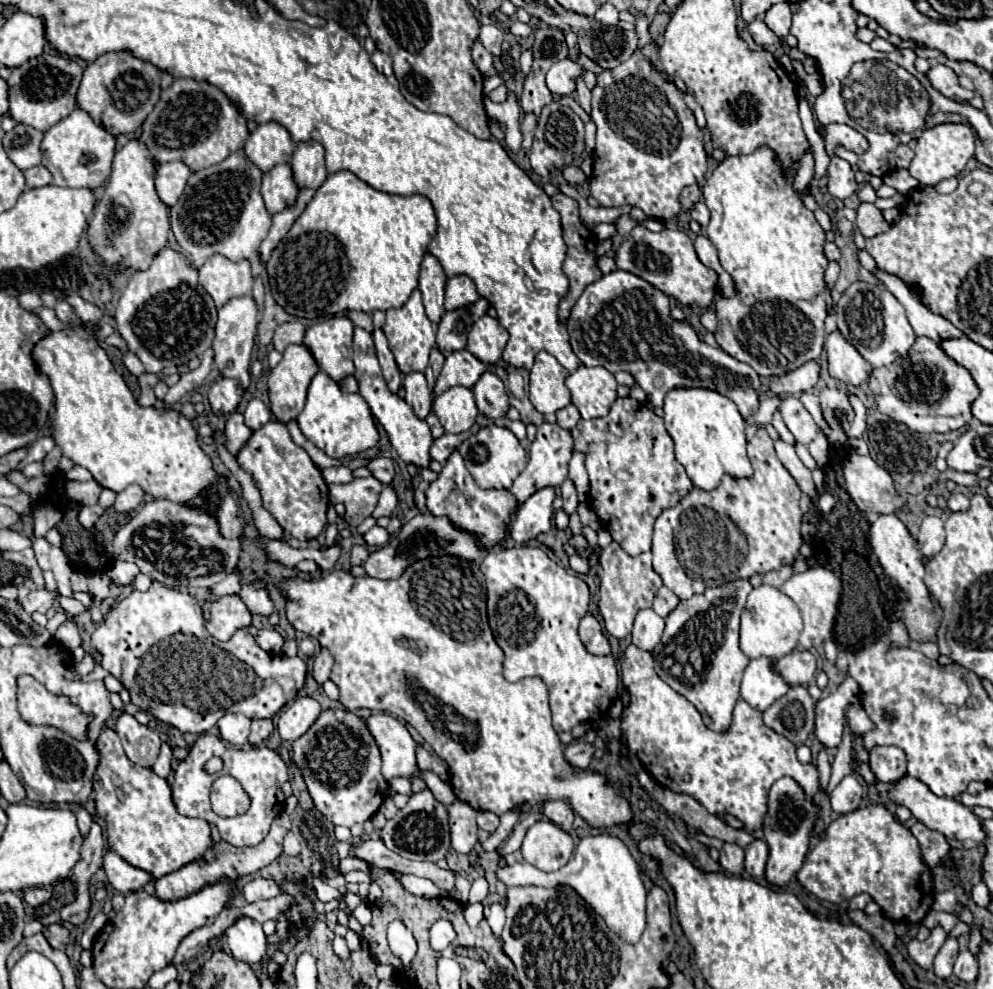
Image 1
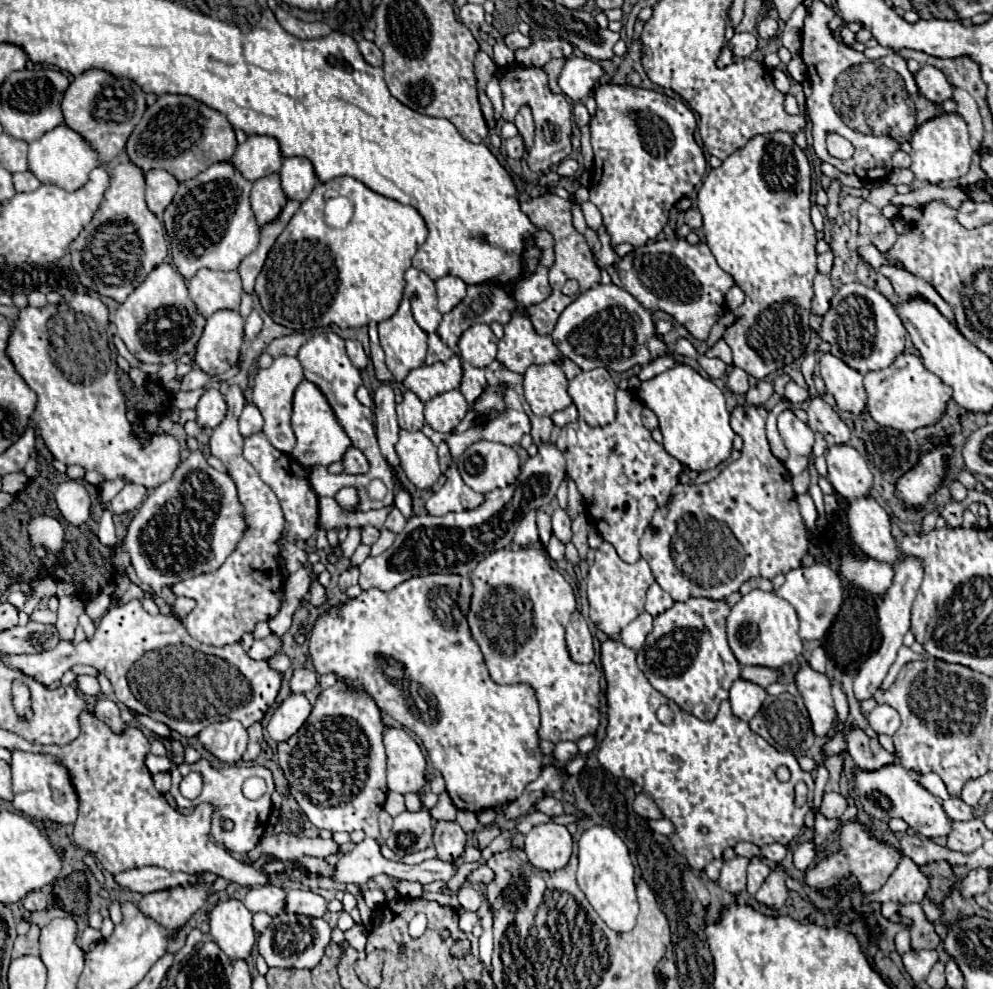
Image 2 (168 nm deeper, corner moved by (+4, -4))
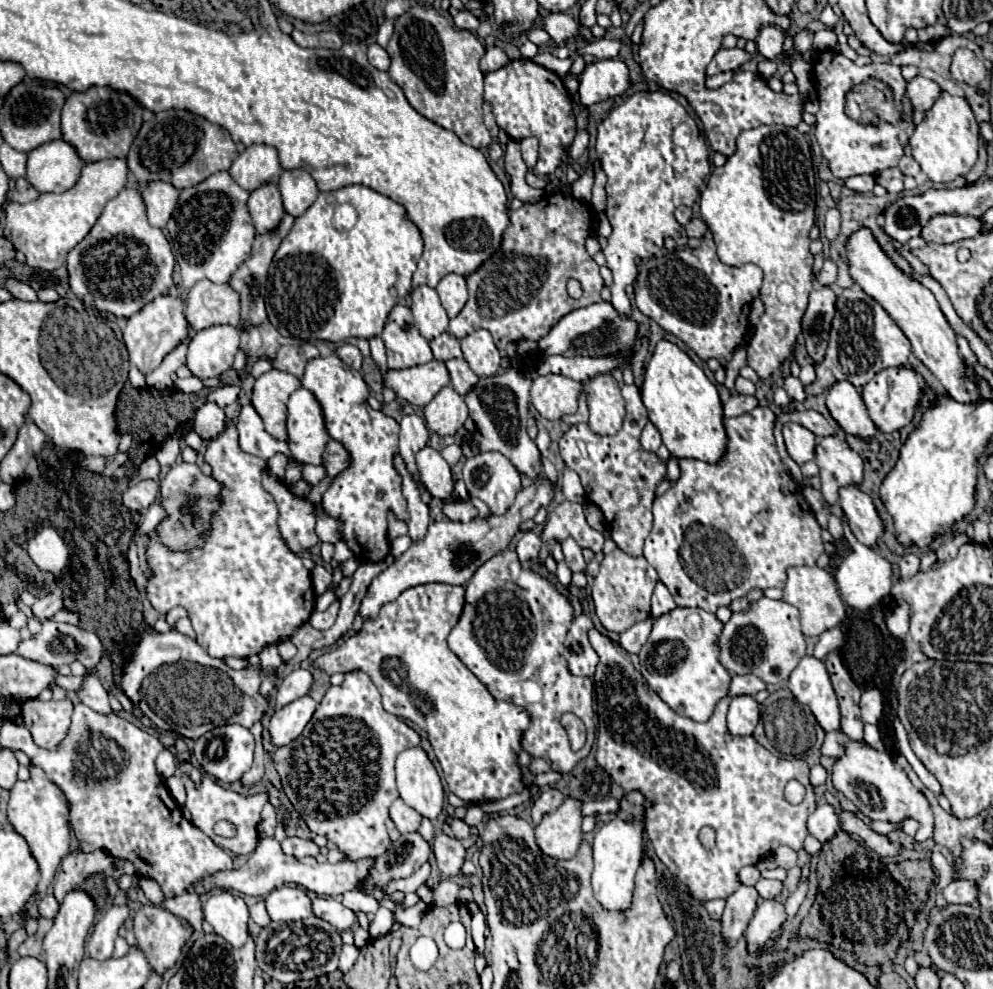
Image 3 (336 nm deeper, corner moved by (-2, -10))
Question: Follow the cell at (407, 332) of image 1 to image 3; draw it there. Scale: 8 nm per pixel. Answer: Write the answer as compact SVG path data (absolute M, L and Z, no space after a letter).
M404 303L392 309L382 331L382 341L386 345L388 369L408 369L432 361L432 349L416 329L412 311Z

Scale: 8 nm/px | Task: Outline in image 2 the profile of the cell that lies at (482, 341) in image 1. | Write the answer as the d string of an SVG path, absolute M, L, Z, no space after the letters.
M488 325L468 327L458 341L460 359L474 367L488 367L496 359L496 347L498 339Z

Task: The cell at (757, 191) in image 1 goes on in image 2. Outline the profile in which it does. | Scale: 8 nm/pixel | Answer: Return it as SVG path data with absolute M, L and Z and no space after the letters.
M774 131L752 137L742 149L722 161L718 169L710 169L698 189L698 209L704 219L704 239L714 253L718 265L728 271L736 285L746 293L746 301L734 309L736 321L724 333L724 341L732 349L734 365L756 379L764 379L772 371L784 369L798 359L812 335L810 299L812 279L816 271L816 229L810 221L810 163L806 153L794 143L786 131Z

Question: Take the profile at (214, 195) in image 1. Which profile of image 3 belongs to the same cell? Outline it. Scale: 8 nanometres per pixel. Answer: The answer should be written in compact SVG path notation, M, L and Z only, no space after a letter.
M218 171L202 183L180 191L178 205L168 221L168 233L186 289L192 289L200 279L228 283L228 277L252 255L256 229L248 213L248 197L250 193L240 189L228 171Z

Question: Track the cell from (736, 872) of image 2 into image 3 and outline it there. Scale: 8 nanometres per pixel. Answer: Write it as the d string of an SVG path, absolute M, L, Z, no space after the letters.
M740 885L726 899L726 909L722 915L722 935L732 945L738 941L738 937L744 933L748 921L752 919L754 909L756 909L756 899L758 899L756 889L748 887L748 885Z

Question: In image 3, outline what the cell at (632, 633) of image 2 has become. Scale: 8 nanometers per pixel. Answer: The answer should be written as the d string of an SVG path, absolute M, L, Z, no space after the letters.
M644 619L636 625L632 625L630 629L626 629L624 633L620 633L620 645L628 651L628 653L638 653L642 649L642 645L648 641L652 631L652 619Z

